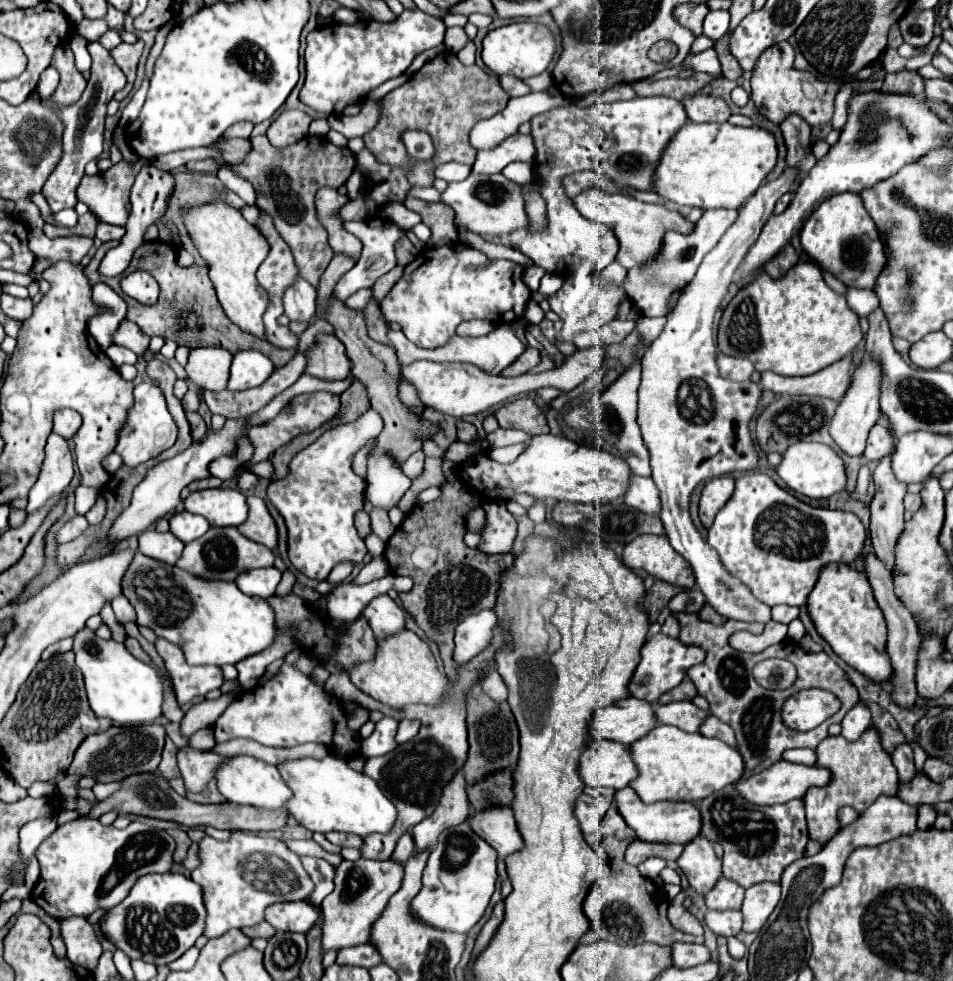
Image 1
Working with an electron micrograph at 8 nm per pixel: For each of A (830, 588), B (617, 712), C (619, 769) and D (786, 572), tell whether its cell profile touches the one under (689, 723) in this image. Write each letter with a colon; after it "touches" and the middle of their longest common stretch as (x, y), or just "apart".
A: apart
B: touches (653, 714)
C: apart
D: apart

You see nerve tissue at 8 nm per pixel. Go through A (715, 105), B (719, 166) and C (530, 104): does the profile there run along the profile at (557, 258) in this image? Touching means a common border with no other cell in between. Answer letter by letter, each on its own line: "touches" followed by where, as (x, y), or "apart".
A: touches (684, 109)
B: touches (662, 152)
C: touches (549, 110)

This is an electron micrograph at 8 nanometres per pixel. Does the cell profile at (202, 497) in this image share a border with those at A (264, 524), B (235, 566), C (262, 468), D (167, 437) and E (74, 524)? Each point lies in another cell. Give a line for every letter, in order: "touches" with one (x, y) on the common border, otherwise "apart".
A: touches (247, 511)
B: touches (223, 525)
C: apart
D: apart
E: apart

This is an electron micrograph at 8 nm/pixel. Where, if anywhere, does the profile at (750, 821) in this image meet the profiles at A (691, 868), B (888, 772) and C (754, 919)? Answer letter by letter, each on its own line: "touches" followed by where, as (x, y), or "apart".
A: touches (706, 837)
B: touches (806, 819)
C: touches (763, 882)

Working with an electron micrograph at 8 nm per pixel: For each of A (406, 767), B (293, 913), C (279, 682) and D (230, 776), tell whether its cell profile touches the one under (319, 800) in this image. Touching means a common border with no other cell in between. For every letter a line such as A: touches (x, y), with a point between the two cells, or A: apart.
A: touches (388, 799)
B: apart
C: touches (339, 756)
D: touches (285, 784)

